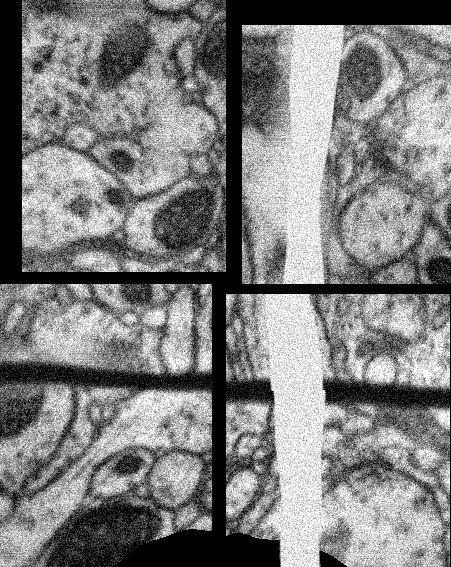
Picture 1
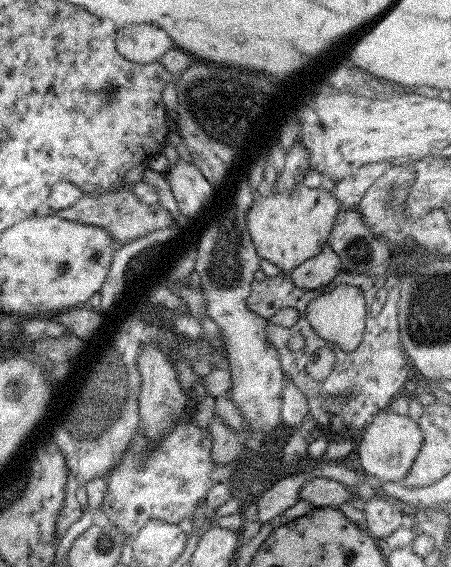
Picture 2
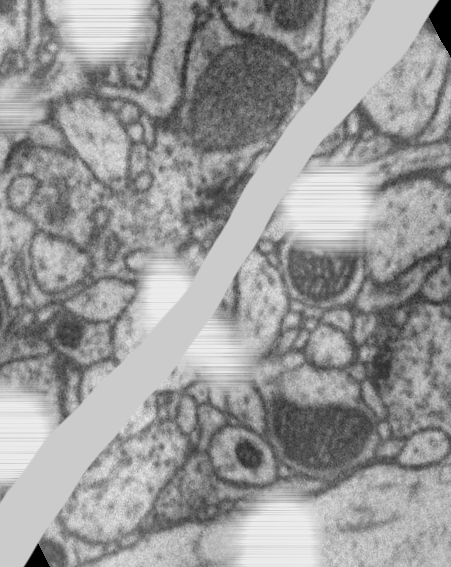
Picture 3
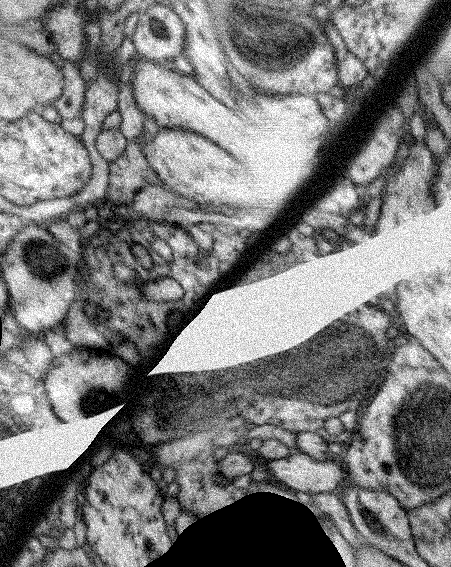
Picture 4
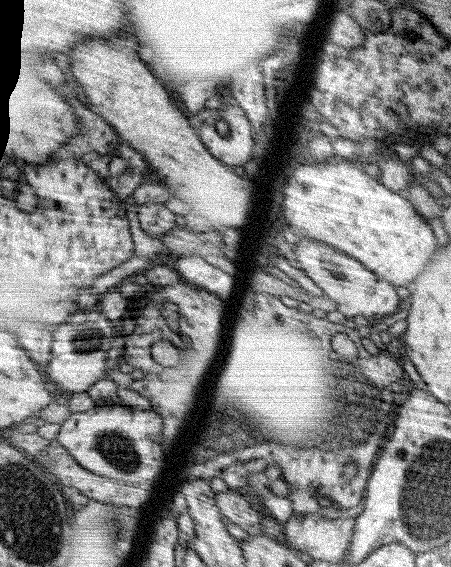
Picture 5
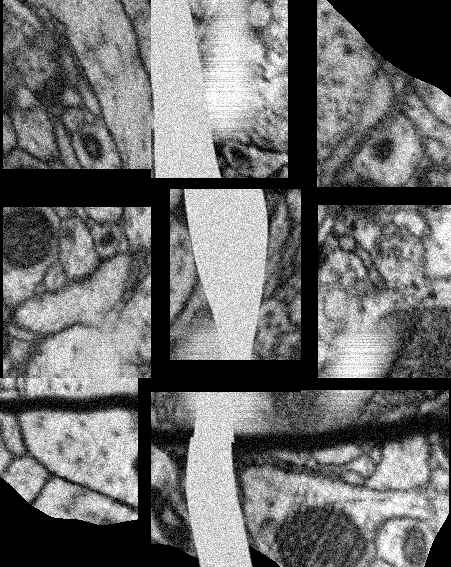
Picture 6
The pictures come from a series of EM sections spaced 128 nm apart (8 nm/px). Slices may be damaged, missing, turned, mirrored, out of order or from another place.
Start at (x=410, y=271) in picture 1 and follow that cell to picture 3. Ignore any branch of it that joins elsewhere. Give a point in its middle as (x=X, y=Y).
(x=105, y=299)

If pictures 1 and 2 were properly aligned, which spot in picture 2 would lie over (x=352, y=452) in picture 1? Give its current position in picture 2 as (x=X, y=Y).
(x=291, y=503)

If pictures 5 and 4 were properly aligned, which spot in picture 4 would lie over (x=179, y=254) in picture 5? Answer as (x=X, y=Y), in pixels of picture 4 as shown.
(x=144, y=183)

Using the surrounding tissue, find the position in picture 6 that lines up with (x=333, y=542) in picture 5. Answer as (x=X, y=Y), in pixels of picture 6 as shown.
(x=412, y=470)

